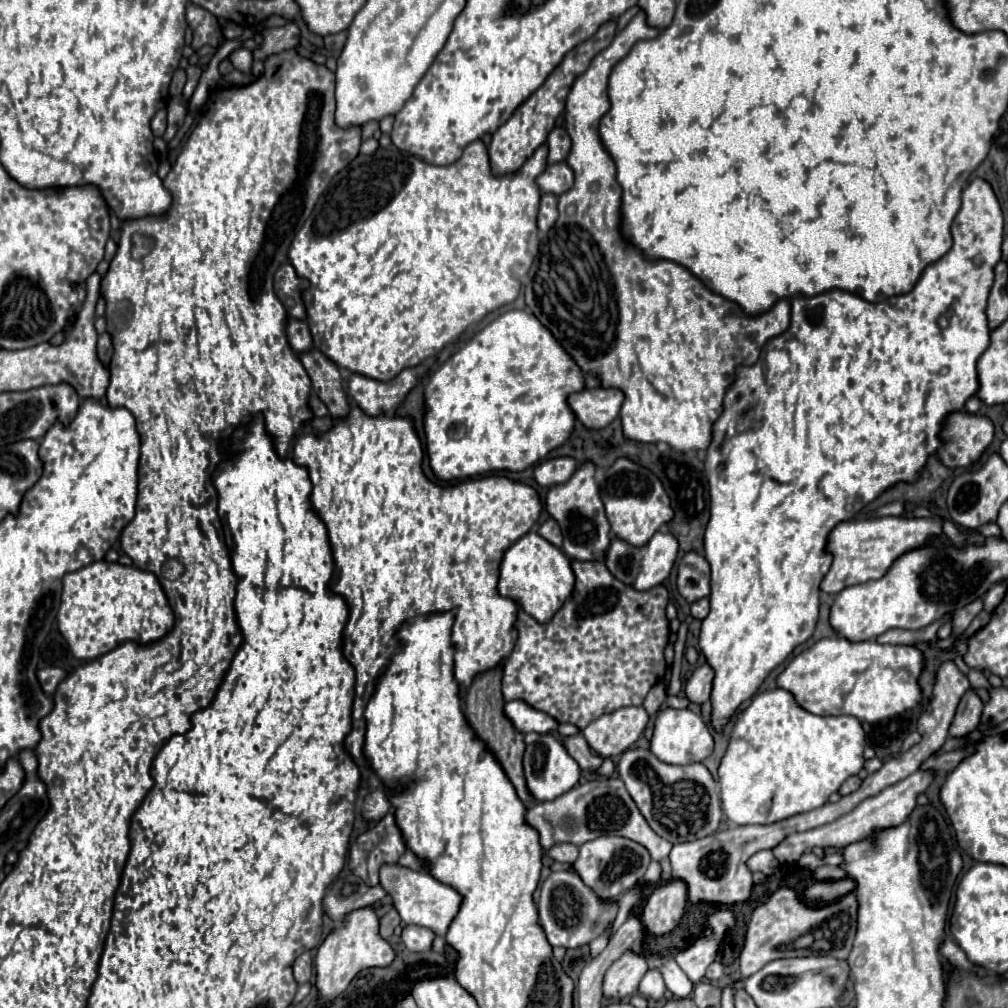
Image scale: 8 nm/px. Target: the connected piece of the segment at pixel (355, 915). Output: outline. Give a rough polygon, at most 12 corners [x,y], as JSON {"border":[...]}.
{"border":[[374,907],[352,911],[314,961],[322,1003],[360,969],[390,965]]}

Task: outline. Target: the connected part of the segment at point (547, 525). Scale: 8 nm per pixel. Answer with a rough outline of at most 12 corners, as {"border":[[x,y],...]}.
{"border":[[552,517],[538,533],[552,545],[562,547],[562,533]]}

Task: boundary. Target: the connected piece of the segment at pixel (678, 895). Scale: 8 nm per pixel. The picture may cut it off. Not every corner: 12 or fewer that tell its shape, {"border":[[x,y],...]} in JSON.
{"border":[[678,879],[658,885],[642,909],[644,929],[670,933],[688,905]]}

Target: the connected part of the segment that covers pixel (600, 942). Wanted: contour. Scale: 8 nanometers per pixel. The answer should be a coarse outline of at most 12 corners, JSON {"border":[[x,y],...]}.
{"border":[[612,927],[590,943],[590,957],[596,957],[606,945]]}

